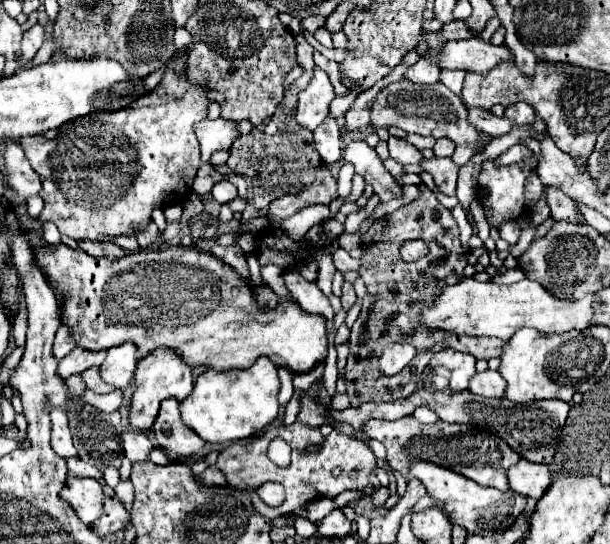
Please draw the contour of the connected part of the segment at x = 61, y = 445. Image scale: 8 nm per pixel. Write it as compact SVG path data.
M50 410L50 422L52 422L52 450L62 456L62 458L68 458L68 456L76 456L76 448L72 444L72 434L70 434L70 428L68 428L68 418L66 418L66 412L64 410Z

